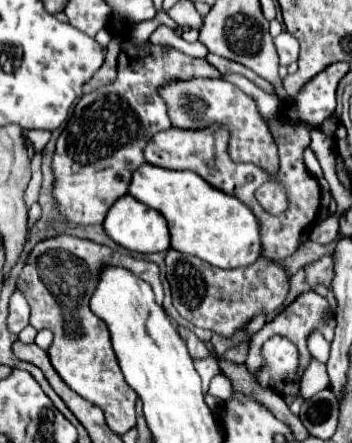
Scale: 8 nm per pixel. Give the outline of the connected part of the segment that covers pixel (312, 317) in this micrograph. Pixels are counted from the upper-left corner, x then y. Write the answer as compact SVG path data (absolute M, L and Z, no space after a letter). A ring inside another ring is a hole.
M314 291L302 293L302 295L300 295L292 305L288 305L288 307L286 307L286 309L284 309L284 311L282 311L274 321L266 323L266 325L264 325L264 327L262 327L262 329L252 337L252 339L250 339L250 353L248 353L248 359L246 359L246 369L248 369L252 375L256 375L256 371L260 371L260 369L264 367L262 345L264 345L270 337L280 335L280 337L286 337L288 341L292 341L292 343L296 345L296 349L298 349L298 369L296 369L296 373L302 375L304 369L308 367L310 359L312 359L312 355L310 355L308 347L306 347L308 337L310 337L314 331L318 331L318 333L324 335L326 341L332 341L334 338L334 329L336 326L335 318L324 319L324 315L328 315L330 311L332 311L331 307L322 295L318 295L318 293L314 293Z

